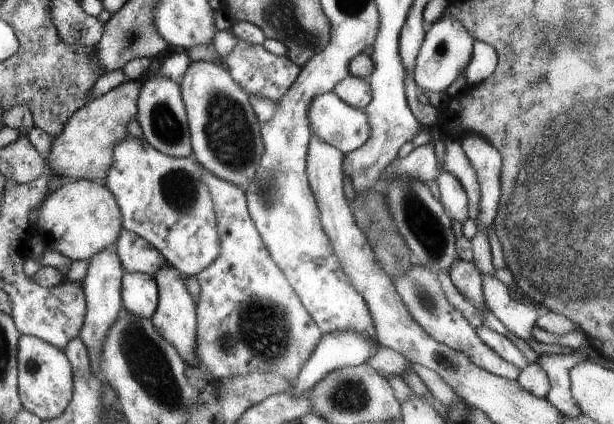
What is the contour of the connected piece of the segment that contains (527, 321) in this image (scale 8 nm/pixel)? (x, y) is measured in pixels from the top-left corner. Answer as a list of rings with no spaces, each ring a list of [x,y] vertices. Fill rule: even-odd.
[[[484,270],[480,272],[481,290],[486,309],[496,316],[500,322],[505,322],[514,332],[523,333],[533,326],[538,317],[538,305],[526,301],[524,304],[516,305],[505,295],[505,289],[501,282],[496,280]]]

